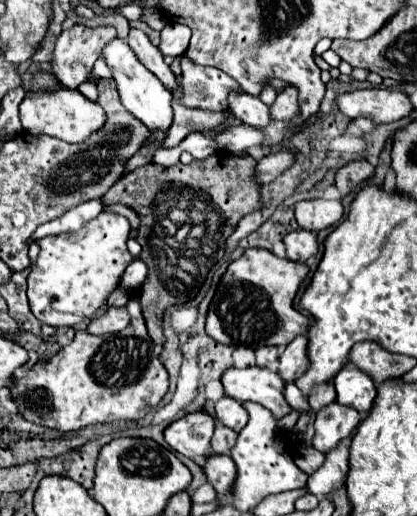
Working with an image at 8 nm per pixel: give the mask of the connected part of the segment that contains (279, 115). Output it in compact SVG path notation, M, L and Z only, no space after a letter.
M288 87L282 93L278 93L276 103L270 107L270 115L272 119L278 121L292 121L298 115L300 107L298 107L298 89L296 87Z

